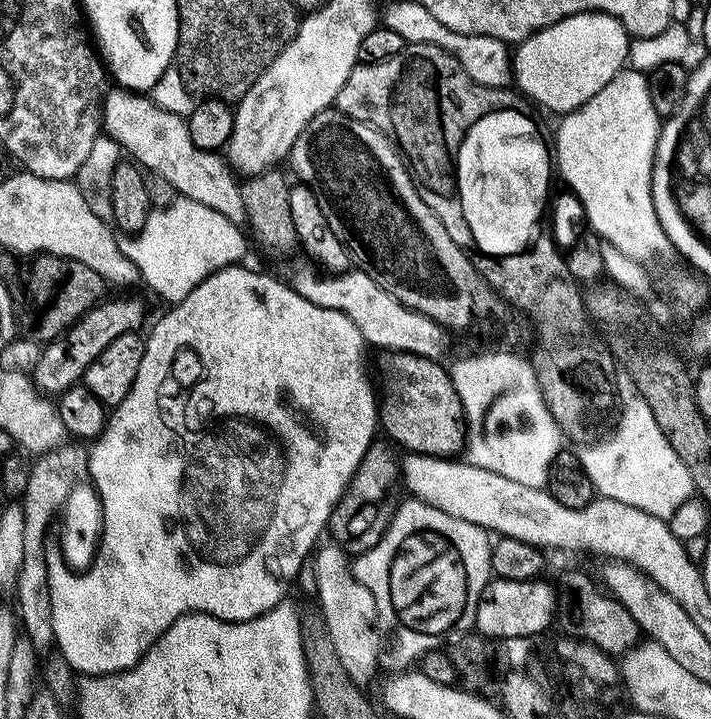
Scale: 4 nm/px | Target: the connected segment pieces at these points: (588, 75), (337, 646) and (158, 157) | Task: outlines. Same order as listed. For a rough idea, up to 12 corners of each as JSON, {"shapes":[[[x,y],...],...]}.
{"shapes":[[[579,12],[515,45],[515,87],[559,114],[629,63],[624,24]],[[315,551],[318,610],[356,685],[378,673],[376,596],[351,559]],[[109,91],[106,135],[183,199],[245,219],[219,151],[147,95]]]}

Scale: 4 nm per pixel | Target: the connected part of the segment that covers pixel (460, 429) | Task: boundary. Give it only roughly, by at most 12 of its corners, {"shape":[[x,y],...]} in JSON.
{"shape":[[381,351],[378,424],[452,458],[464,407],[443,363]]}

